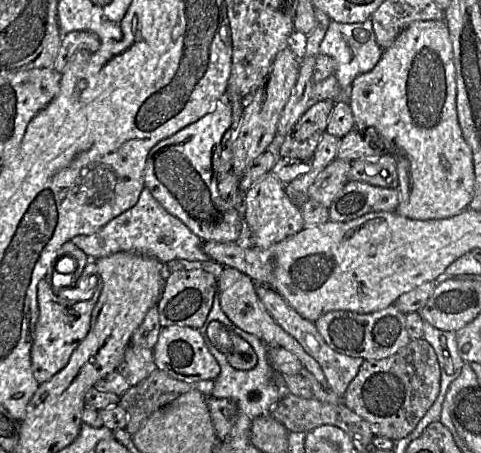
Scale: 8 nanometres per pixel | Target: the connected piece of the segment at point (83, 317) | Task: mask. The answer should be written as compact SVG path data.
M92 259L83 269L77 282L70 287L57 290L45 277L39 281L37 289L39 316L31 348L31 369L39 384L50 380L67 365L73 351L88 334L91 314L102 288L102 277L96 262Z

